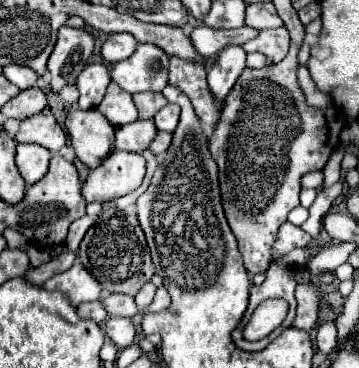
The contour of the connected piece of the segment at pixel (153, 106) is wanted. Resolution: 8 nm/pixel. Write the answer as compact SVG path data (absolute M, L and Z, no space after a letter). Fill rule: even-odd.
M135 93L133 103L139 111L139 119L153 119L153 115L167 105L167 99L161 93Z

